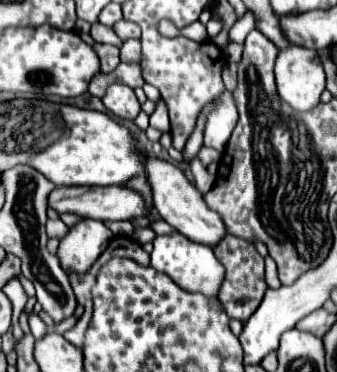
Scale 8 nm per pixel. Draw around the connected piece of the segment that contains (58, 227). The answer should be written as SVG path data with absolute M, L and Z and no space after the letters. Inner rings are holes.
M49 220L47 222L47 236L49 238L63 238L65 232L69 232L69 226L65 226L61 220Z

